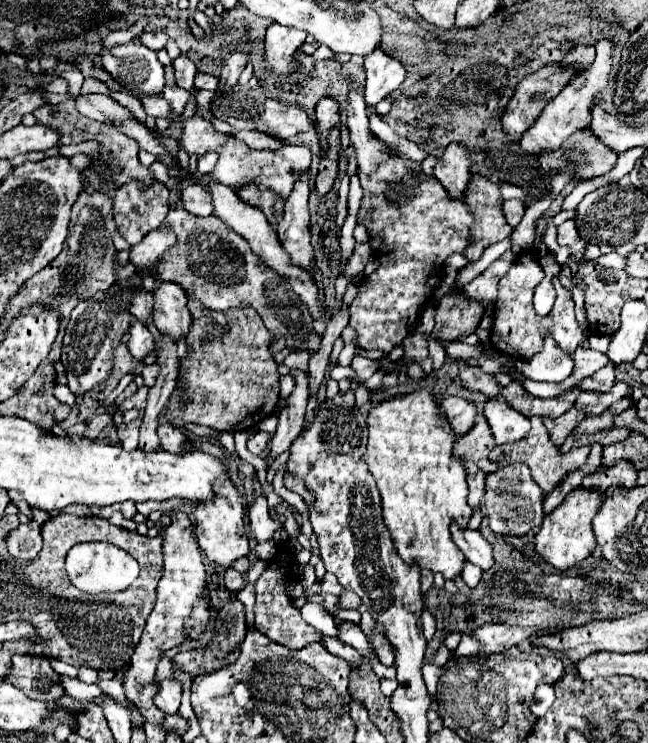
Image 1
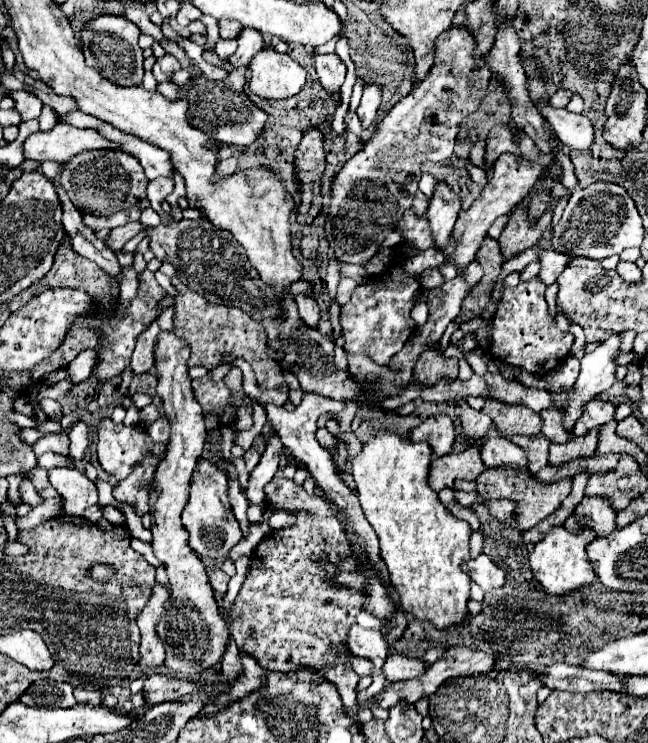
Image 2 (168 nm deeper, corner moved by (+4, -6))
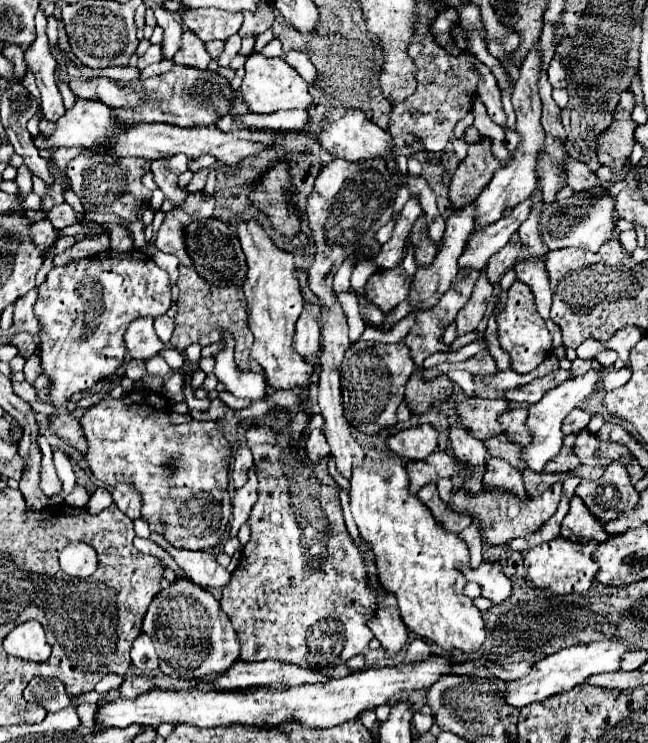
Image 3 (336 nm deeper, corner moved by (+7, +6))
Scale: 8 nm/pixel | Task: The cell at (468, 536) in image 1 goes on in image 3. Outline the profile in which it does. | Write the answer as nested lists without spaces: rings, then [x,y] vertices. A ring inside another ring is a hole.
[[[481,562],[479,568],[465,568],[465,578],[471,582],[477,582],[483,592],[481,596],[491,600],[493,606],[505,602],[511,596],[511,580],[501,572],[497,564]]]

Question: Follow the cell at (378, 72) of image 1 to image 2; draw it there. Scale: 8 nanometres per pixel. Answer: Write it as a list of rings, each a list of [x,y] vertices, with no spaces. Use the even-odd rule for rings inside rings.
[[[372,82],[372,84],[366,84],[364,86],[364,94],[362,94],[362,102],[356,110],[360,122],[364,128],[368,128],[374,118],[376,118],[376,112],[378,112],[378,106],[380,106],[380,100],[382,100],[382,86]]]

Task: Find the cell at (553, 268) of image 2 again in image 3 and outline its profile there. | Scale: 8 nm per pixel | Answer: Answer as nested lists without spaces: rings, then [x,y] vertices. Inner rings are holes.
[[[521,262],[519,266],[515,266],[515,274],[519,282],[527,284],[533,290],[537,310],[543,316],[543,320],[547,320],[551,310],[551,290],[549,290],[549,276],[545,276],[543,262],[539,262],[537,266],[533,262]]]

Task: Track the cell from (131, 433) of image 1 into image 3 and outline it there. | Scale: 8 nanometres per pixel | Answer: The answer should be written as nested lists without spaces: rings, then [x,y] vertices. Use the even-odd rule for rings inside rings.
[[[149,388],[131,390],[119,400],[111,396],[103,398],[99,404],[91,406],[81,416],[81,426],[87,436],[89,452],[87,462],[93,476],[107,486],[129,484],[141,494],[141,518],[149,522],[149,530],[161,534],[175,548],[189,550],[211,550],[219,544],[229,524],[229,462],[231,462],[231,444],[219,430],[217,422],[197,422],[191,420],[185,426],[173,426],[169,422],[171,404],[161,392],[153,392]],[[157,458],[171,458],[171,466],[167,472],[159,476]]]

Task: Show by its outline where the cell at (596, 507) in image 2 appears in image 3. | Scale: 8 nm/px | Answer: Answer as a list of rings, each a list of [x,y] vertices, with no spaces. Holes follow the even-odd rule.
[[[577,496],[571,498],[569,512],[561,524],[561,536],[573,542],[575,540],[577,542],[587,542],[587,540],[605,542],[609,538],[605,528],[597,524],[593,516],[589,516],[589,510],[585,508],[585,504],[581,504],[581,500],[577,500]]]

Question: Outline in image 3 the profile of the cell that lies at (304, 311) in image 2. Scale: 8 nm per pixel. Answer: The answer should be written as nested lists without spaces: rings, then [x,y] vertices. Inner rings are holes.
[[[305,310],[301,314],[301,318],[297,320],[297,332],[293,338],[293,350],[301,356],[301,358],[311,358],[319,352],[319,324],[317,320]]]

